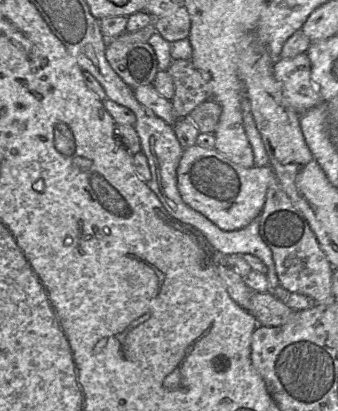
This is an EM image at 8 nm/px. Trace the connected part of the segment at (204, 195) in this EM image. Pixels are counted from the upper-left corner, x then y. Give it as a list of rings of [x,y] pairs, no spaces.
[[[197,144],[184,150],[177,168],[177,187],[183,201],[224,231],[246,227],[264,207],[266,193],[275,173],[270,165],[250,168],[233,163],[214,149]]]

